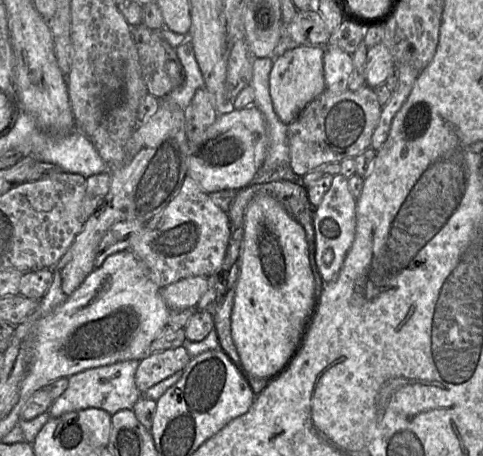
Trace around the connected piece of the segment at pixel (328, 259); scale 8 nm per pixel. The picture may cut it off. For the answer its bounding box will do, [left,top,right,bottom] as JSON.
[315,174,356,283]

